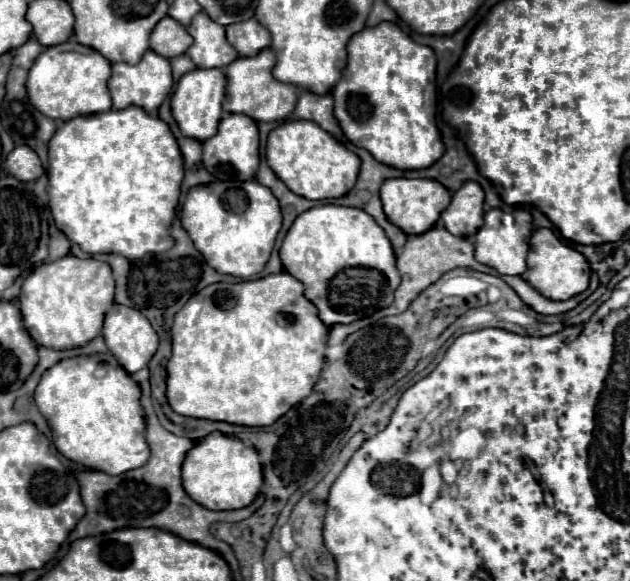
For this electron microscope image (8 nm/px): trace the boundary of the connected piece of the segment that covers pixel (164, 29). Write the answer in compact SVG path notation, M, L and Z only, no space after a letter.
M165 16L151 32L151 50L161 54L163 58L185 54L191 42L193 38L187 34L187 30L169 16Z

